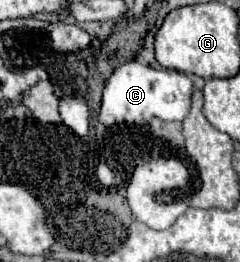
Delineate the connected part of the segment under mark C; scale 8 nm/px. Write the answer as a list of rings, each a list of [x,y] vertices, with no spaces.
[[[138,60],[118,66],[106,80],[102,94],[102,108],[98,120],[102,124],[116,122],[150,122],[154,116],[166,122],[184,120],[192,102],[192,80],[176,70],[156,70],[142,66]]]

